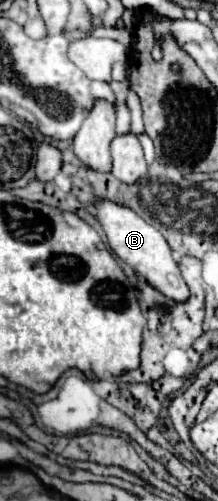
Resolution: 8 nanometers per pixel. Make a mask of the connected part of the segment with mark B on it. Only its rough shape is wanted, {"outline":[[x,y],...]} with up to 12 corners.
{"outline":[[94,202],[112,252],[164,296],[186,300],[164,236],[128,206]]}

